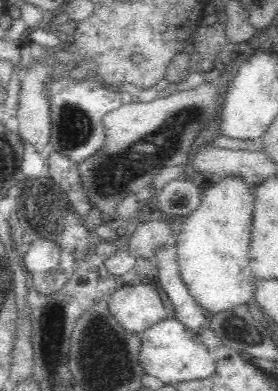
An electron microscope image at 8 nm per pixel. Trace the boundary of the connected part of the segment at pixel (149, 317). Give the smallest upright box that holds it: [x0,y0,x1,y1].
[109,280,167,331]

